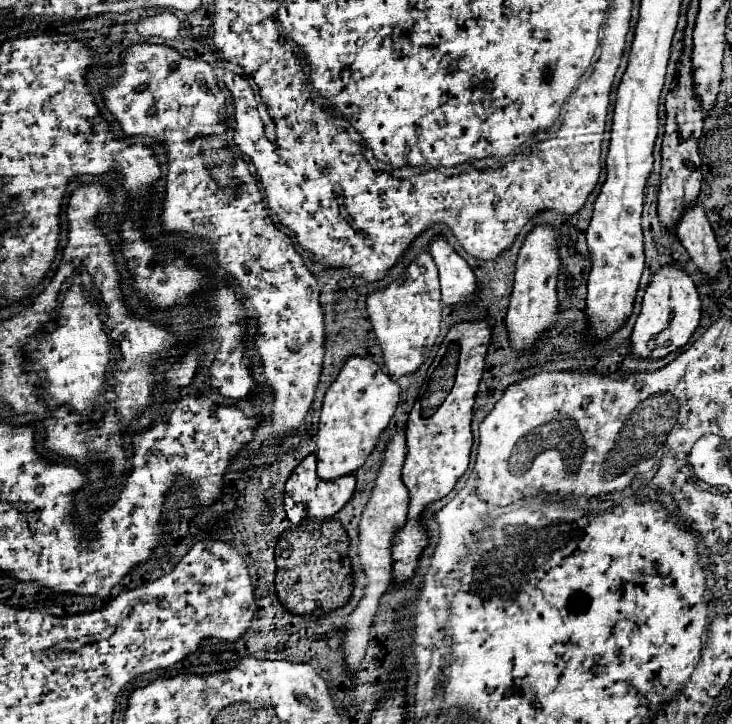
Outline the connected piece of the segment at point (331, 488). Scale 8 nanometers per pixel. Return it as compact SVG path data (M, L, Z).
M309 454L293 470L291 478L287 480L287 486L285 486L285 512L287 512L287 518L293 524L301 524L301 522L305 522L309 518L329 520L351 500L353 492L355 492L355 476L353 474L341 476L341 478L331 480L331 482L319 480L319 476L315 472L315 454Z

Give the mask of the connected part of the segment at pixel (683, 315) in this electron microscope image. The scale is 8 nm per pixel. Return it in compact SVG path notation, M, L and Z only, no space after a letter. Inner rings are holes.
M663 266L653 274L653 282L645 290L643 308L631 334L633 358L659 360L683 348L701 320L701 300L693 280L679 266Z

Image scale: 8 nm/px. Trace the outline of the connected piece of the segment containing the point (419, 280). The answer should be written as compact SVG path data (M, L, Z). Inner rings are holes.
M423 252L409 266L405 282L393 282L385 290L377 290L367 298L367 312L383 348L383 360L391 376L405 376L419 370L433 348L441 326L443 302L439 298L439 278L433 258Z

